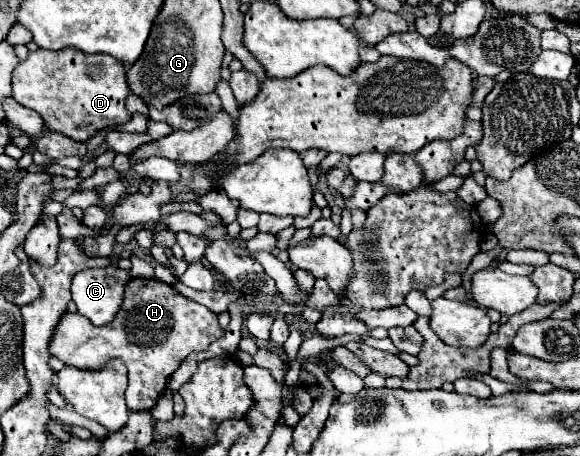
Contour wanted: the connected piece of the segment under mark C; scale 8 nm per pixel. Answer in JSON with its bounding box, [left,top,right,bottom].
[72,264,130,326]

